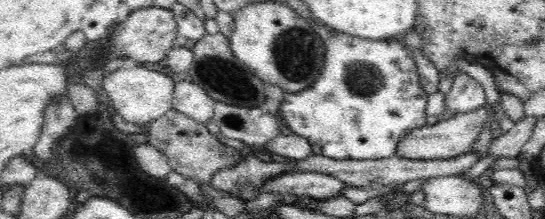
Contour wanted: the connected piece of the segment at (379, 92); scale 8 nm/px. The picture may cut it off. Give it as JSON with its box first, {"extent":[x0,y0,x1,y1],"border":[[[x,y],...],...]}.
{"extent":[280,31,428,159],"border":[[[324,31],[325,41],[325,58],[322,71],[318,76],[318,79],[306,89],[299,91],[298,93],[283,93],[283,101],[280,105],[280,117],[284,119],[284,123],[292,130],[292,133],[300,135],[308,139],[309,144],[312,146],[312,151],[316,155],[325,155],[332,159],[386,159],[386,157],[396,156],[396,147],[400,143],[400,139],[412,131],[412,129],[420,129],[420,127],[426,125],[427,118],[426,107],[428,93],[424,91],[420,86],[420,78],[418,78],[418,72],[416,64],[414,62],[413,51],[414,48],[409,50],[404,45],[403,40],[392,39],[380,39],[380,41],[372,41],[371,39],[360,39],[359,37],[352,37],[346,35],[340,31]]]}

